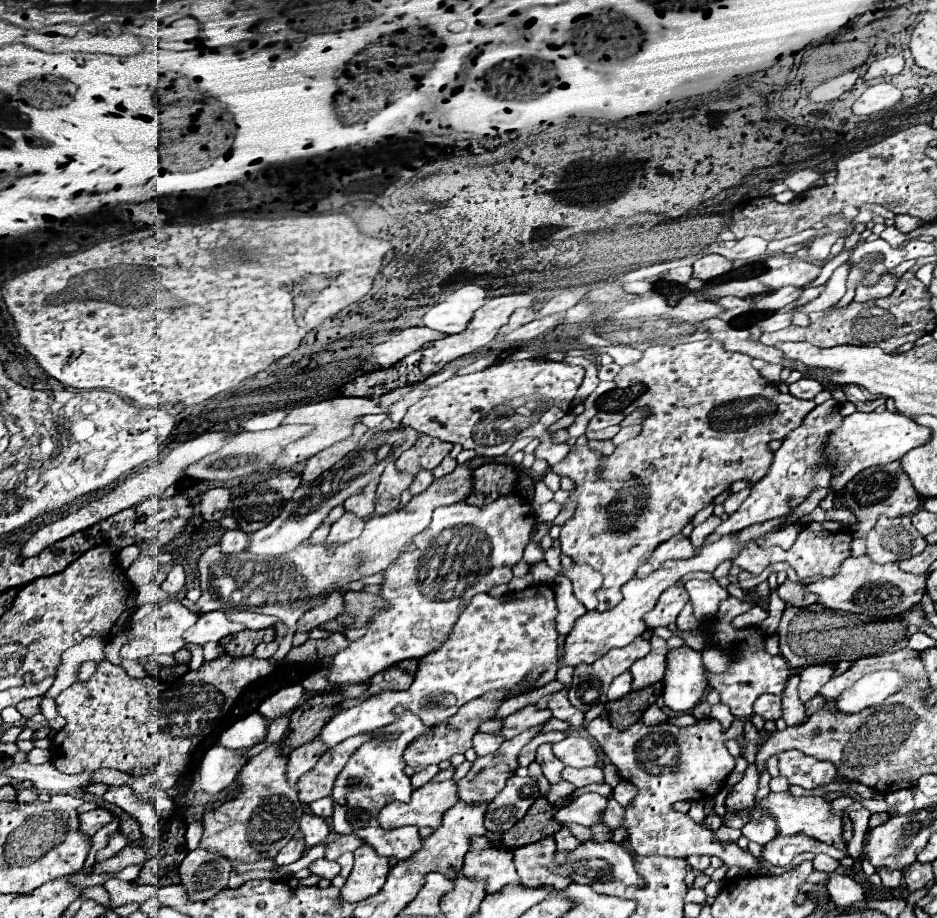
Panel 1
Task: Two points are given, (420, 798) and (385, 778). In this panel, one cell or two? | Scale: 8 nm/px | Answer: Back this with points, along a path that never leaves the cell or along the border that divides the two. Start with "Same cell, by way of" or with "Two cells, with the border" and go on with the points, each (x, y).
Two cells, with the border (414, 788), (409, 802), (396, 800), (385, 805), (379, 813), (378, 822), (383, 826), (383, 829), (396, 829), (404, 826), (418, 828)

